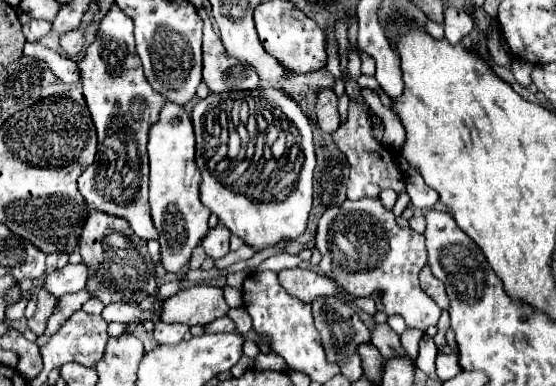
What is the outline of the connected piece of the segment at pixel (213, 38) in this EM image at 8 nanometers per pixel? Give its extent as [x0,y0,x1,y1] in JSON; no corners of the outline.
[202,19,258,93]

